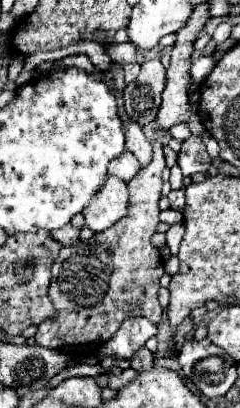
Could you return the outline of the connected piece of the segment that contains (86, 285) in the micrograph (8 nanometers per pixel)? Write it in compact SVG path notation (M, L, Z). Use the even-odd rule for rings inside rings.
M153 141L155 157L149 167L141 169L129 181L129 211L127 217L103 233L95 233L89 241L63 247L57 263L53 263L53 277L49 297L57 309L57 317L43 321L37 329L37 343L43 347L81 353L95 351L113 337L127 315L137 309L139 317L147 317L159 325L163 309L157 301L159 279L165 275L159 249L153 247L151 237L159 225L159 197L161 173L165 169L161 141Z

